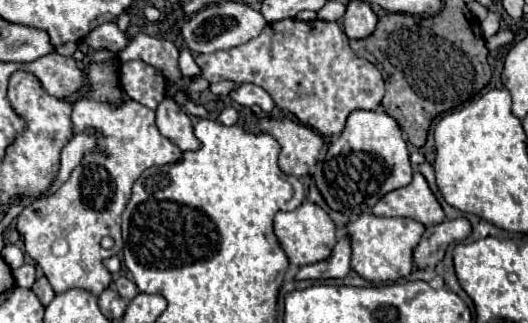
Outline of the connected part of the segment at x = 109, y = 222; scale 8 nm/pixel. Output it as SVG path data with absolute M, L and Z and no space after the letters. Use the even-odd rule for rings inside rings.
M81 98L75 102L71 118L75 134L77 130L83 132L91 126L103 134L97 146L101 150L85 156L85 162L73 170L71 178L55 194L25 206L17 218L17 230L23 238L25 252L41 266L57 294L71 288L83 288L99 296L111 284L111 274L103 266L103 260L117 256L123 250L121 214L131 198L135 180L151 166L177 162L181 150L159 134L155 112L129 98L123 100L121 106ZM103 150L109 152L109 156L101 156L99 152ZM105 236L115 240L111 250L101 248L101 238Z

